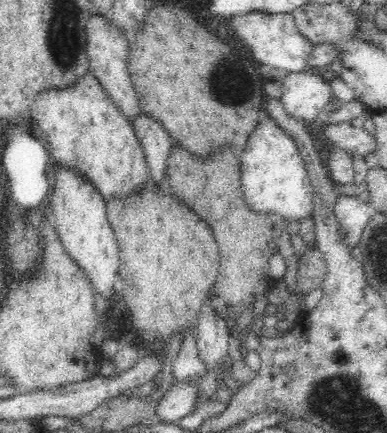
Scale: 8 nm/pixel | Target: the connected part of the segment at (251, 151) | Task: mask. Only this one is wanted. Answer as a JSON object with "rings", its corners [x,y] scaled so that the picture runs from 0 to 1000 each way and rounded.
{"rings":[[[698,270],[672,275],[649,307],[633,344],[618,356],[620,365],[620,425],[630,467],[659,492],[690,492],[703,503],[726,503],[731,510],[778,513],[806,501],[811,460],[806,457],[806,427],[793,404],[791,381],[770,351],[762,328]]]}

